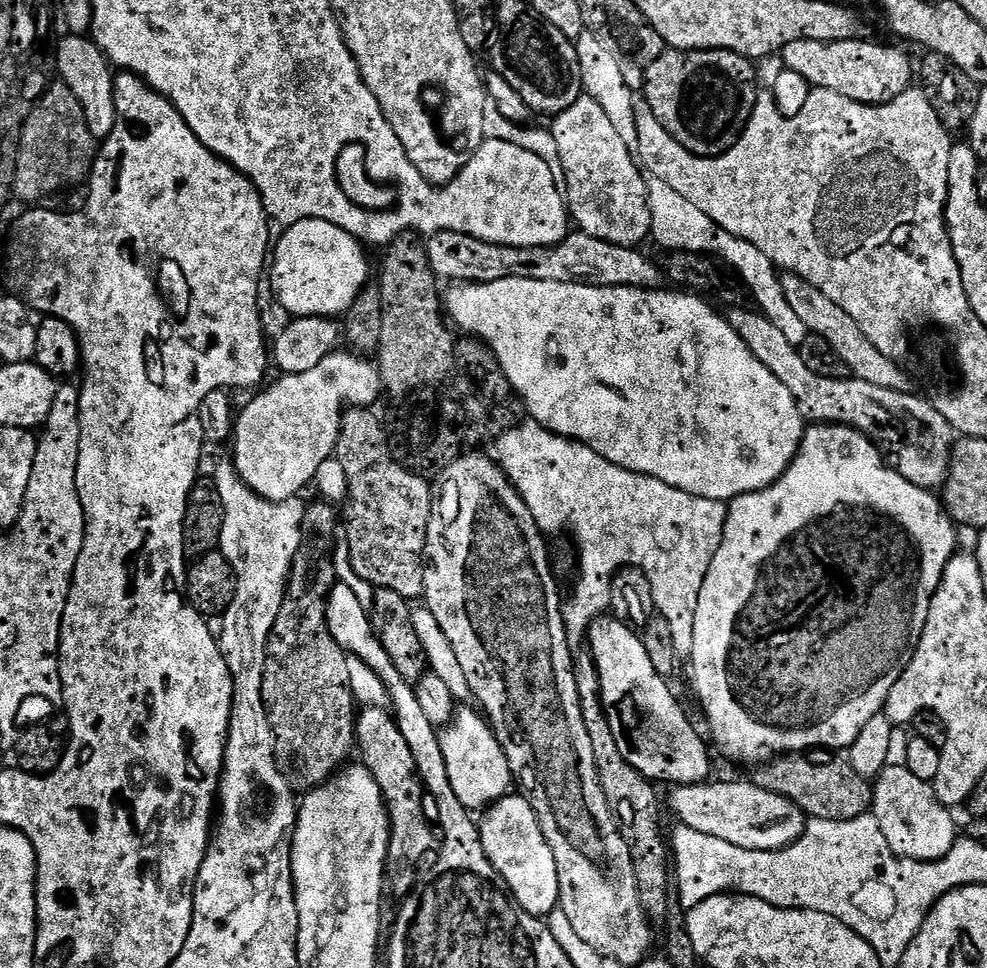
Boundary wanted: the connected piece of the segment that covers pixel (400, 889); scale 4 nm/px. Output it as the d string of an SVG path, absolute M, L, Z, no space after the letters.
M365 707L356 718L356 743L359 759L365 768L374 774L384 795L384 805L388 807L388 817L392 823L392 837L388 847L386 884L396 898L409 896L418 883L416 871L428 856L428 851L437 843L438 836L434 824L424 813L426 789L416 771L414 754L402 738L402 730L396 725L396 717L385 708Z

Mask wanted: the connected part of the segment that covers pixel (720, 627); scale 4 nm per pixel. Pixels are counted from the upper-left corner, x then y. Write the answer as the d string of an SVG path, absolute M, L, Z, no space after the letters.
M817 424L805 431L792 465L770 487L738 496L728 504L722 542L698 594L694 650L690 657L696 696L708 715L712 736L726 759L756 766L771 761L777 754L807 753L807 748L847 750L852 747L854 738L862 734L862 726L883 713L890 690L910 662L912 649L926 626L930 602L942 582L942 574L958 548L957 525L937 497L935 500L932 496L935 495L929 489L914 486L889 468L879 448L862 433L844 424Z

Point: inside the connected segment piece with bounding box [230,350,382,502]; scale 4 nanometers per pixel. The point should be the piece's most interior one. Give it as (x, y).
(281, 437)

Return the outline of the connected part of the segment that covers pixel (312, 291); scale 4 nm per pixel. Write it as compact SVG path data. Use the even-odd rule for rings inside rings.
M299 220L283 229L280 241L275 241L274 251L270 256L270 276L272 288L276 291L276 300L289 313L289 317L327 316L343 317L348 312L358 294L364 291L368 280L368 260L364 257L365 245L355 240L350 233L334 226L334 222L325 220Z

